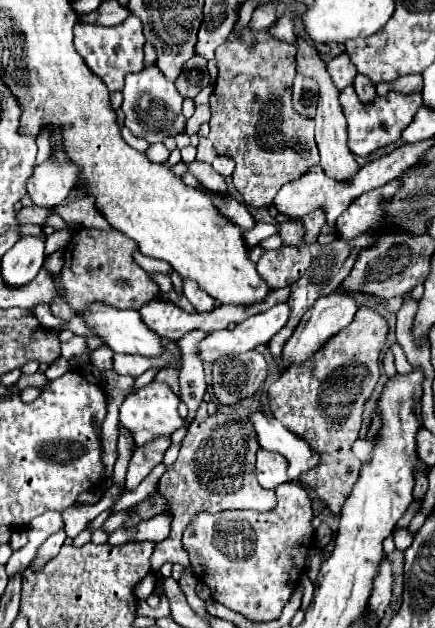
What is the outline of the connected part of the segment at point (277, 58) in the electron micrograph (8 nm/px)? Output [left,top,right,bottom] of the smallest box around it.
[210,28,320,208]

